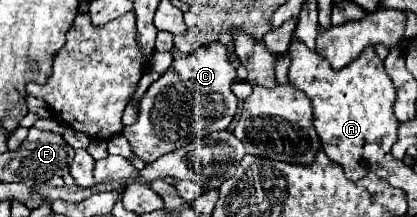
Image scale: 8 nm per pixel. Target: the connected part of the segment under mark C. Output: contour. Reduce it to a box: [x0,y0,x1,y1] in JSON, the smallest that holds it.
[123,42,239,164]

